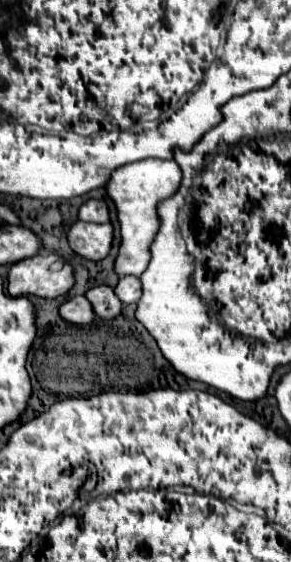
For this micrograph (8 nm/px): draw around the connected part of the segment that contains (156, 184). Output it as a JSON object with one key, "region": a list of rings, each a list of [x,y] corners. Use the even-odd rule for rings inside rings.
{"region":[[[147,158],[147,160],[131,162],[117,168],[111,180],[107,182],[107,194],[113,198],[117,206],[119,224],[121,224],[121,248],[115,260],[115,272],[119,276],[127,276],[127,274],[139,276],[147,268],[149,256],[151,256],[149,246],[161,226],[157,208],[163,200],[171,198],[179,190],[181,180],[183,180],[183,174],[175,160]]]}

